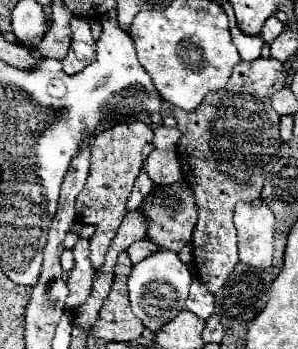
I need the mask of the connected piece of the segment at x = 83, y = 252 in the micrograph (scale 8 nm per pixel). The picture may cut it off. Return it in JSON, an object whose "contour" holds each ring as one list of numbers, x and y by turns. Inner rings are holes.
{"contour":[[79,239,77,245,73,247,73,253,75,253,75,267,67,279,67,287,69,287,67,309,71,311,87,301,89,291,91,291,91,279,95,275,95,269,91,269,89,265,91,263,89,261,89,241]]}

